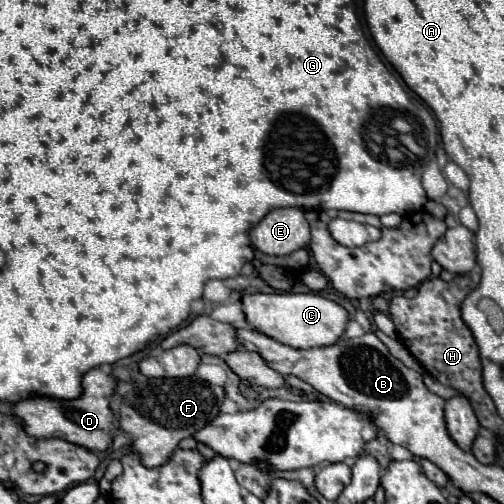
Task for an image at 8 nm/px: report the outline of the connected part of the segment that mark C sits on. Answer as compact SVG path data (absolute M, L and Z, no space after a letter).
M254 293L242 298L246 320L258 332L272 336L274 340L284 340L292 348L316 348L330 346L338 342L348 324L348 312L340 304L324 298L319 293Z

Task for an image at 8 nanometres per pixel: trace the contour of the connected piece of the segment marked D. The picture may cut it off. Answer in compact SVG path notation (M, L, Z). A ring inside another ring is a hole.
M100 368L90 370L82 378L84 392L76 400L52 400L44 396L34 396L12 406L12 412L20 416L26 424L26 432L36 438L62 438L78 444L92 452L104 452L112 444L118 428L114 426L114 414L110 410L110 400L116 392L118 380Z

